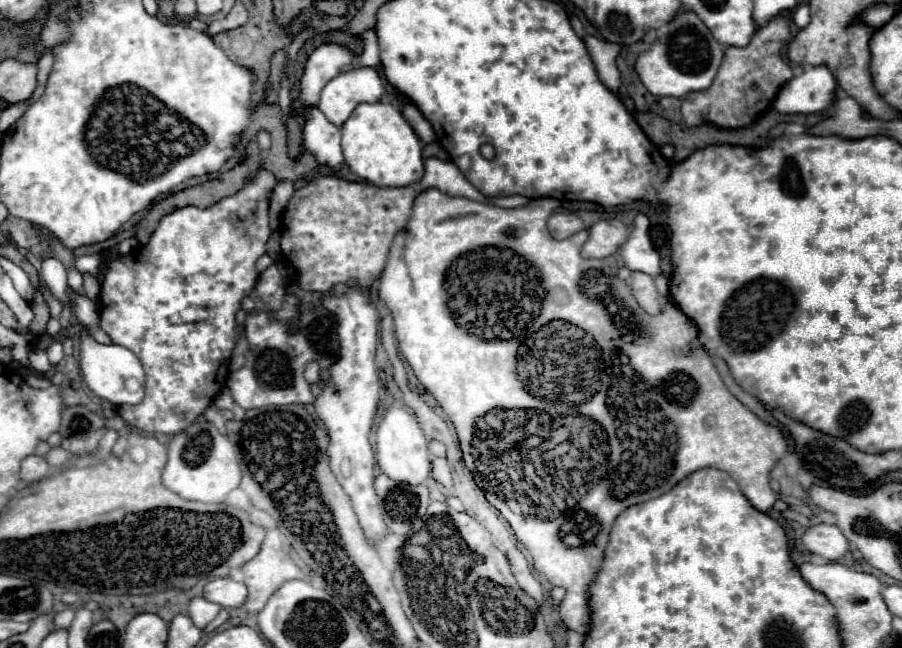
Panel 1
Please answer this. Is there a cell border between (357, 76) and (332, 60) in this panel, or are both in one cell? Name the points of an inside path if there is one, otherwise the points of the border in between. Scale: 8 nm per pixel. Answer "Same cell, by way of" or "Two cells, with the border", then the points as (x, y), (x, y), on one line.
Two cells, with the border (319, 107), (322, 88), (334, 76), (339, 75), (341, 71), (347, 70), (357, 63)

